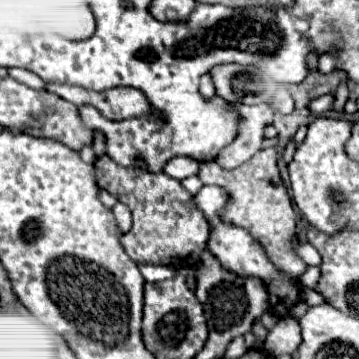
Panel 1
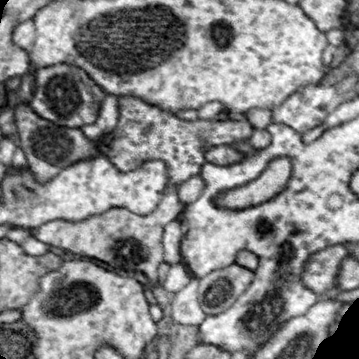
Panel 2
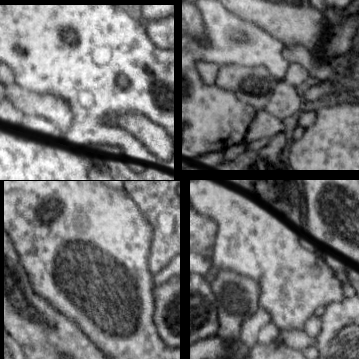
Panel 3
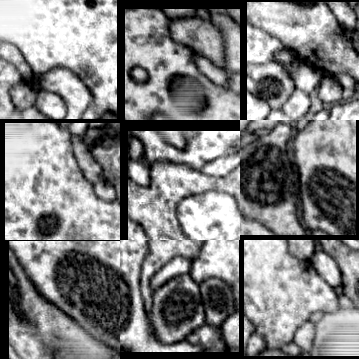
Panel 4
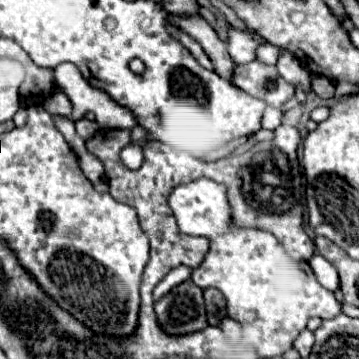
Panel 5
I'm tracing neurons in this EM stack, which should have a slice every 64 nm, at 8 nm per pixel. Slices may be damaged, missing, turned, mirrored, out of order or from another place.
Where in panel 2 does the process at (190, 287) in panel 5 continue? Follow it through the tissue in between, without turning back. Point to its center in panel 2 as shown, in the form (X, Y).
(64, 96)

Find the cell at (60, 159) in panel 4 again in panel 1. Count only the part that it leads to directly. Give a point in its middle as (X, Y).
(67, 262)

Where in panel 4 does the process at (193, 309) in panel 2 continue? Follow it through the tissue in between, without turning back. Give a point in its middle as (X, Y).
(298, 105)

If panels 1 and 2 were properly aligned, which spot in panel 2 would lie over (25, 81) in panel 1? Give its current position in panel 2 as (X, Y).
(348, 107)

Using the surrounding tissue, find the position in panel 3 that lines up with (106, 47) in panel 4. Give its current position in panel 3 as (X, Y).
(99, 62)

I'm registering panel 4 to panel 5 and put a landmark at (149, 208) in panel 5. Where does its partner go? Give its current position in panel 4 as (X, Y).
(157, 219)

